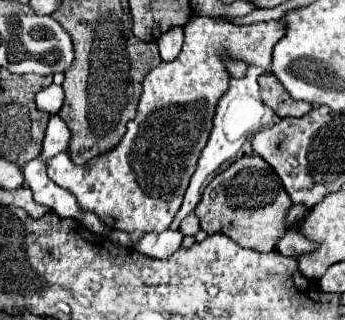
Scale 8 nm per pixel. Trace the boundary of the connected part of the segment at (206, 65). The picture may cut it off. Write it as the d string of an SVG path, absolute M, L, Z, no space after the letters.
M191 17L183 31L185 41L179 57L171 63L161 63L145 77L137 115L133 121L127 123L127 133L123 135L119 145L103 155L93 157L85 165L75 165L69 153L63 151L57 157L53 157L47 167L49 177L59 187L73 193L83 211L95 213L109 229L127 231L135 237L149 231L165 231L183 203L183 195L195 173L199 153L203 151L203 145L207 143L207 137L211 133L215 105L219 103L219 97L223 97L223 93L229 89L231 75L223 65L223 53L227 53L227 57L239 57L239 61L247 65L259 65L267 69L271 65L271 49L283 35L283 21L235 25L225 19L221 21L209 17Z

